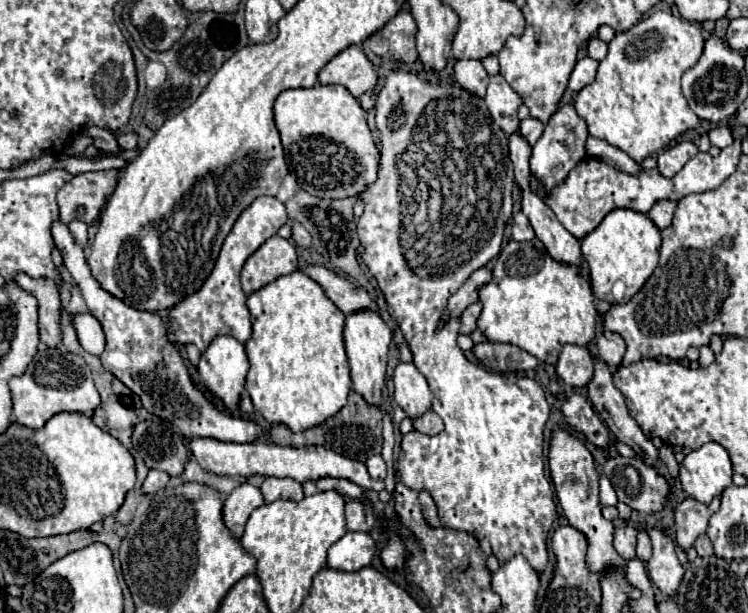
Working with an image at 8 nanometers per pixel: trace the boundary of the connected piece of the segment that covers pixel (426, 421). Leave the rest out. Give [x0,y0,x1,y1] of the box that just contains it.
[412,409,444,435]

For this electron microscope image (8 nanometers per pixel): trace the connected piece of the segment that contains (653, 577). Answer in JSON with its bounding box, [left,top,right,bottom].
[646,525,684,595]

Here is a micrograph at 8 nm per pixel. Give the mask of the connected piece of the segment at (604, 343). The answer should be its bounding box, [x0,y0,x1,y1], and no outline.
[598,331,626,371]

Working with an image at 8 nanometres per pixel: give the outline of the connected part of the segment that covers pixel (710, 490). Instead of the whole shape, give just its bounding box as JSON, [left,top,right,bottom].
[680,443,732,503]

